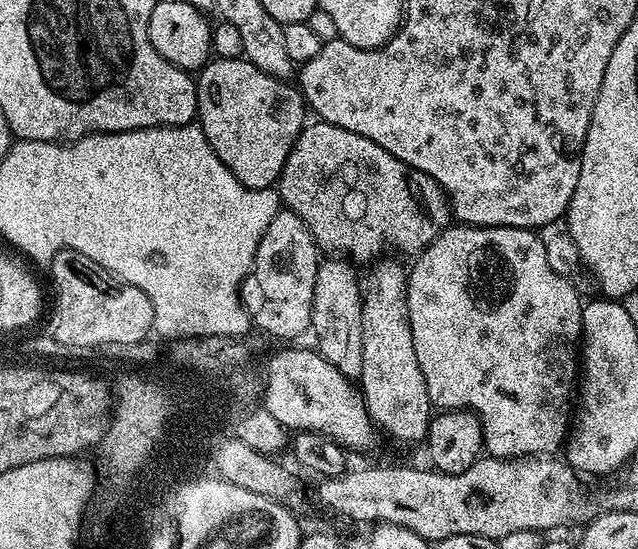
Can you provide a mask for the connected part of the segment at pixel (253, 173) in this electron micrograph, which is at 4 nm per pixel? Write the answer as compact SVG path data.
M245 57L240 59L211 58L201 68L197 76L198 114L196 122L202 128L204 137L208 137L208 145L224 161L224 165L246 187L273 188L284 169L284 161L288 161L288 153L302 132L308 119L308 104L302 98L301 90L293 82L277 79L262 72Z

